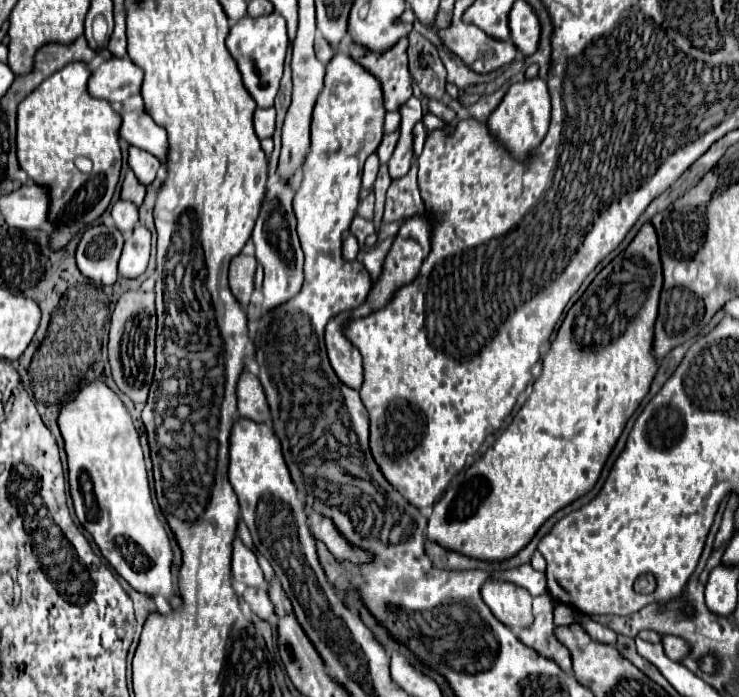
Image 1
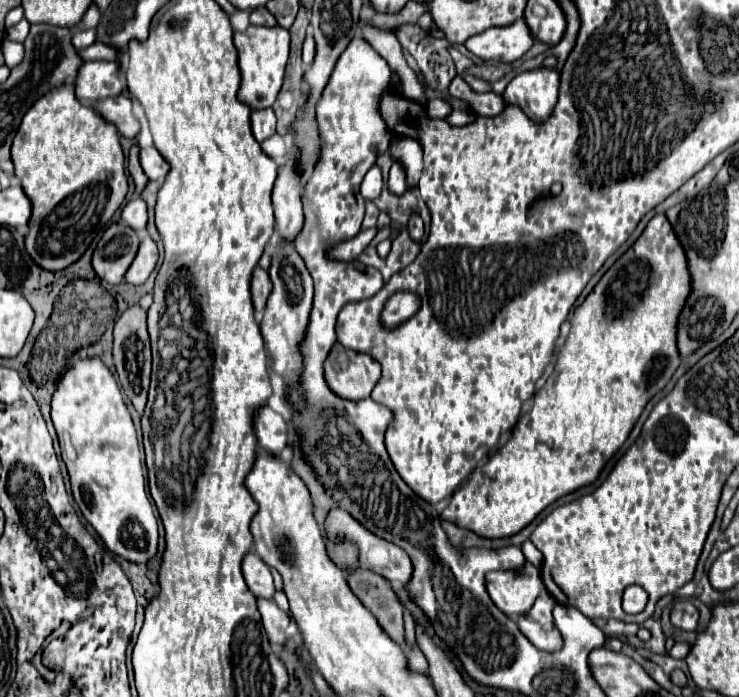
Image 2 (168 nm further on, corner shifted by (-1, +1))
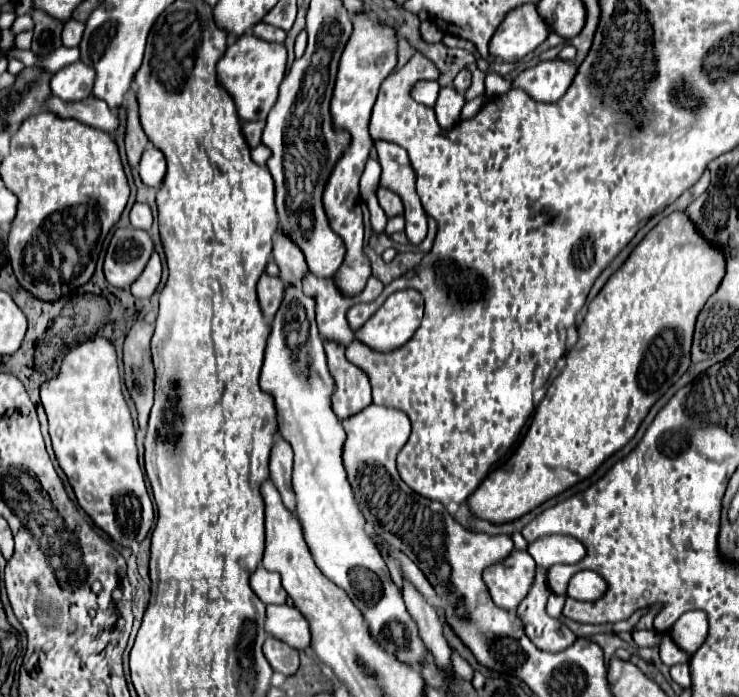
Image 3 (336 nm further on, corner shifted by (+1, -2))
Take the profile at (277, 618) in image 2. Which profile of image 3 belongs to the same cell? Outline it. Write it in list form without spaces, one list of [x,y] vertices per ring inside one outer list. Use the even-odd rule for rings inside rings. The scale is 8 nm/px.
[[[269,639],[263,645],[265,659],[269,661],[273,671],[283,673],[285,677],[291,677],[299,669],[299,653],[293,651],[293,647],[285,647],[285,643],[277,643],[277,639]]]

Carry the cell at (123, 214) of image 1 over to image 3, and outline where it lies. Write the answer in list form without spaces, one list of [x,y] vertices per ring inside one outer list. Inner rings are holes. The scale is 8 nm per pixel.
[[[135,203],[129,217],[131,217],[131,225],[135,229],[145,229],[147,231],[153,225],[153,213],[151,213],[147,203]]]

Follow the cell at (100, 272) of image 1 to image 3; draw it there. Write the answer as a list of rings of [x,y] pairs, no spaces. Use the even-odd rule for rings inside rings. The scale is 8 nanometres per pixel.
[[[125,227],[117,229],[103,263],[105,277],[111,285],[129,289],[153,253],[153,239],[147,231]]]

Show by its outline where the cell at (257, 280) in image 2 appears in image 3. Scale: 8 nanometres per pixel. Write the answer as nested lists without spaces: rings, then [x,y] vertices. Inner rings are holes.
[[[263,275],[259,279],[257,293],[259,293],[259,303],[261,303],[261,309],[263,309],[265,321],[271,323],[277,309],[281,307],[281,301],[283,301],[283,295],[285,295],[285,283],[281,283],[279,277]]]

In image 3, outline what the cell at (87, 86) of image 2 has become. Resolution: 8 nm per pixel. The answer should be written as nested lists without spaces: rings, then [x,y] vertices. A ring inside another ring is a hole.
[[[77,61],[59,69],[51,77],[51,93],[63,101],[85,99],[91,97],[93,79],[95,79],[95,71],[89,65]]]

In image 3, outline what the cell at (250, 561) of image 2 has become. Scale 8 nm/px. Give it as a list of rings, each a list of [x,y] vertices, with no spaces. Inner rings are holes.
[[[263,565],[251,575],[251,589],[265,605],[283,605],[287,601],[287,593],[281,587],[281,575],[267,571]]]

